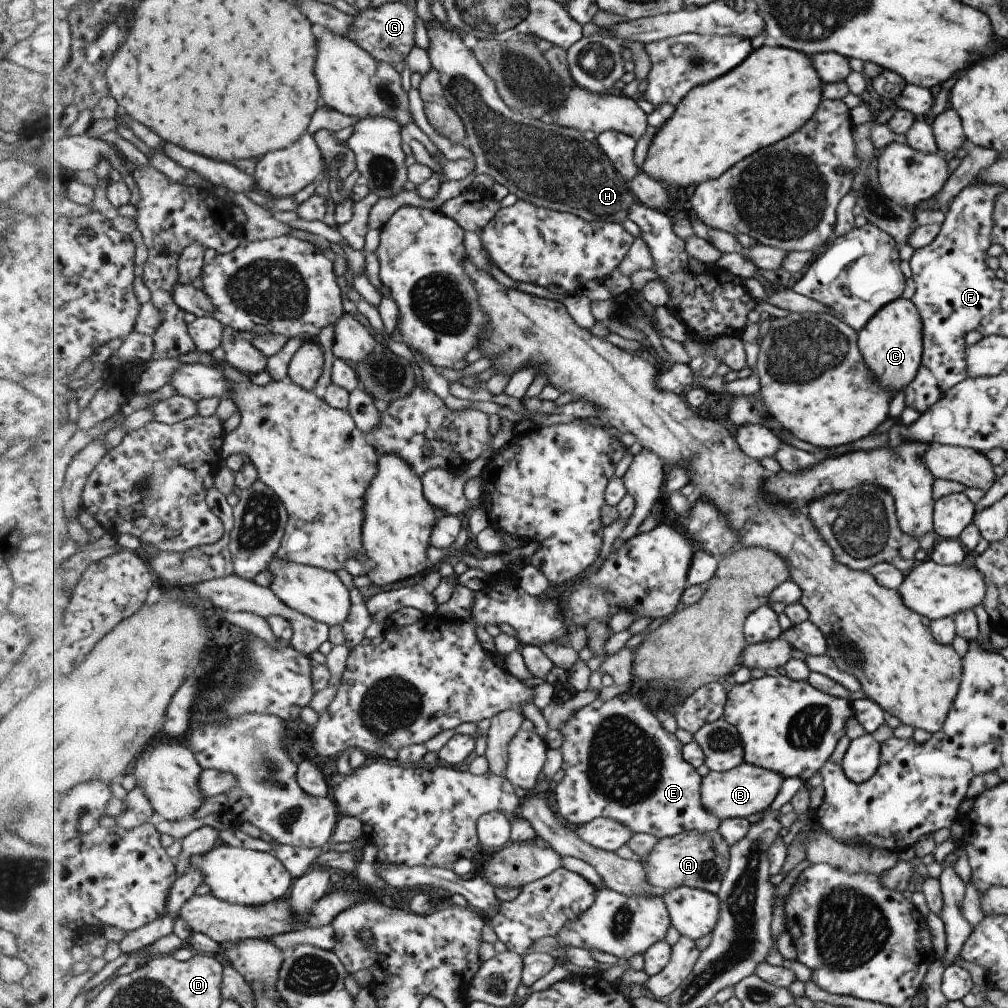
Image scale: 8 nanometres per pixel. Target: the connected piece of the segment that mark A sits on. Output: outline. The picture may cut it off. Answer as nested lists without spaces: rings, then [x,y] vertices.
[[[684,831],[679,836],[663,837],[645,862],[647,880],[650,885],[661,891],[693,887],[718,895],[731,868],[731,848],[719,831],[714,833]]]

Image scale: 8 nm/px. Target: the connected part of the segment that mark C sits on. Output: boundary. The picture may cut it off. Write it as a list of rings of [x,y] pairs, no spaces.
[[[899,297],[886,304],[859,332],[864,360],[876,368],[875,378],[883,387],[898,392],[916,377],[923,356],[923,323],[911,300]]]

